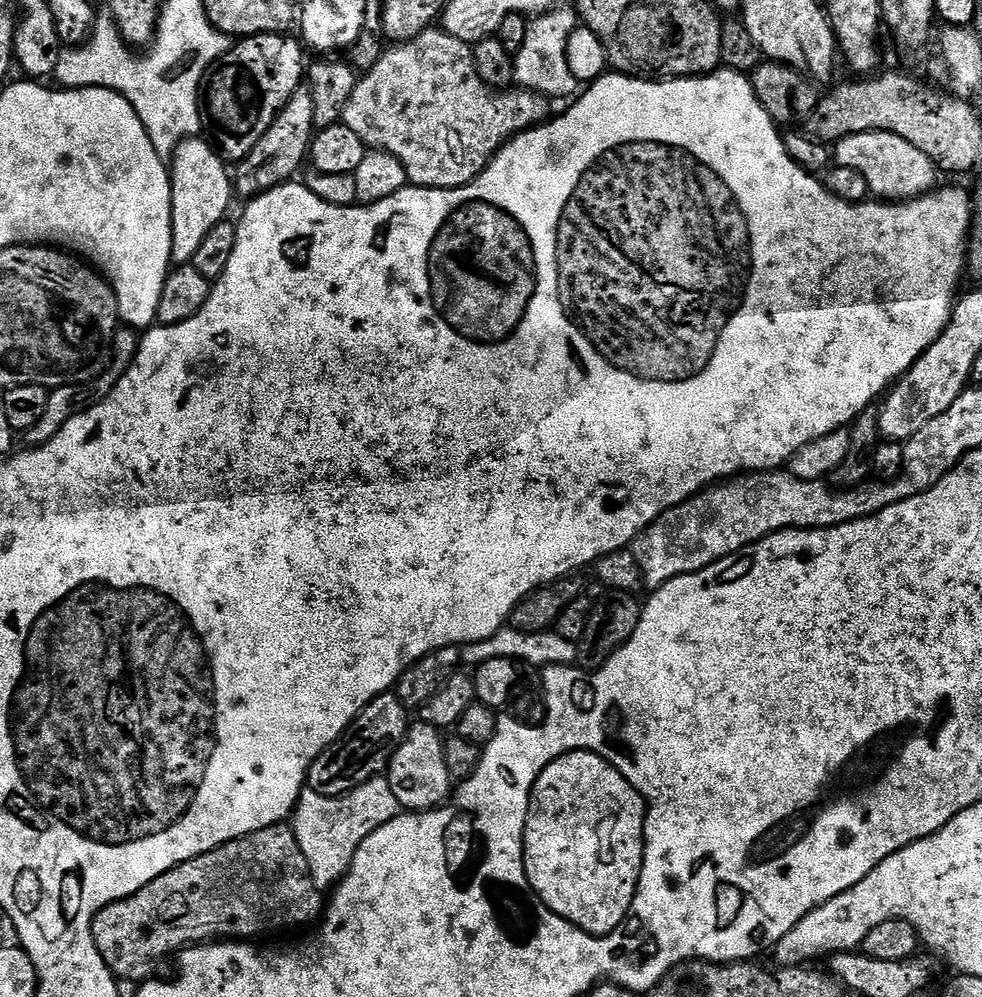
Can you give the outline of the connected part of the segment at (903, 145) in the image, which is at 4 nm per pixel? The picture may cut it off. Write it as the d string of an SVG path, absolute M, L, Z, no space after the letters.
M867 132L842 138L834 145L834 160L836 164L858 170L858 174L866 178L869 193L880 202L914 200L931 193L938 184L936 165L922 154L922 150L918 150L918 146L910 146L910 142L898 138L898 134Z

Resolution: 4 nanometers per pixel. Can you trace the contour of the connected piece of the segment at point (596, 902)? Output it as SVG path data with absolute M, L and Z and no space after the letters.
M596 752L559 756L536 779L524 831L524 869L536 896L551 912L590 936L608 936L628 917L644 865L646 801Z

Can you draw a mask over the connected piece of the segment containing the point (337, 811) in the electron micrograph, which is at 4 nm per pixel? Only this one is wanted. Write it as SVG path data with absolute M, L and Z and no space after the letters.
M384 774L350 790L345 796L323 796L307 790L301 792L296 810L290 817L290 827L298 838L298 846L302 846L302 854L306 854L317 888L335 888L352 865L358 846L362 846L378 826L386 826L386 822L401 812L398 798L394 798L394 790L390 790L390 782Z

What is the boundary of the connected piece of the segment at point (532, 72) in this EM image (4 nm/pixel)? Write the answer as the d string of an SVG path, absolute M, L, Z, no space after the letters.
M572 6L555 8L552 12L535 17L526 30L526 42L522 42L520 49L514 53L512 65L515 83L529 92L537 92L539 96L575 97L581 91L582 82L574 78L570 64L566 62L566 42L570 42L570 34L577 30L578 17L575 7Z

